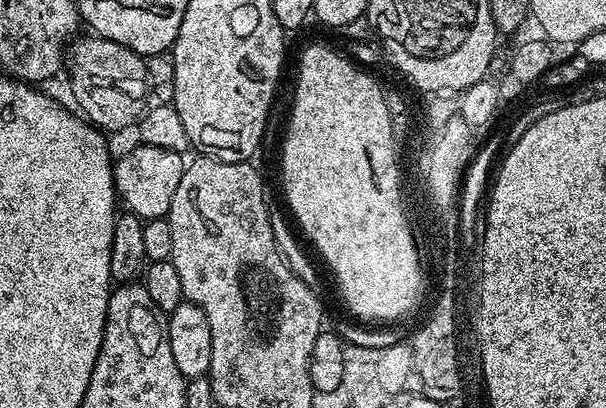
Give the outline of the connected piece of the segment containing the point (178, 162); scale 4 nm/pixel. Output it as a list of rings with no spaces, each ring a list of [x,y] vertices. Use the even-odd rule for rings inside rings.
[[[150,144],[136,147],[113,166],[113,187],[117,190],[120,203],[128,211],[140,216],[142,221],[168,217],[171,198],[175,198],[175,189],[179,186],[179,178],[183,178],[185,173],[186,161],[179,152],[163,150]]]

